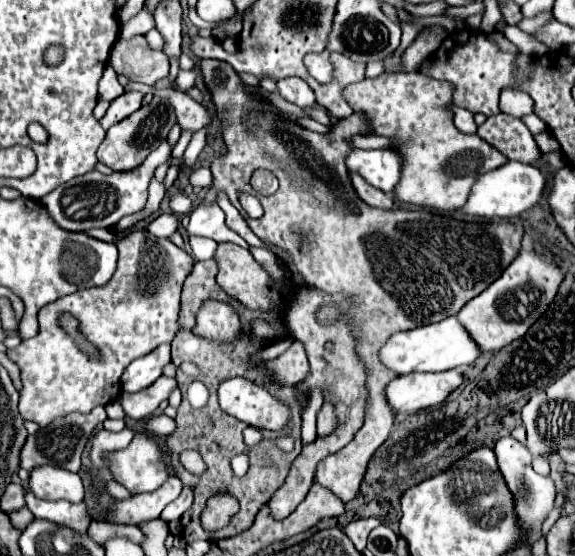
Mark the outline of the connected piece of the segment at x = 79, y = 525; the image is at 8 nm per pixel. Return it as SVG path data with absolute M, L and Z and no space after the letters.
M26 490L26 506L36 518L44 518L44 520L48 518L50 522L68 524L70 528L74 528L74 532L86 532L88 530L90 514L88 514L86 502L70 504L64 500L58 500L58 502L38 500L36 496L32 496L30 490Z

